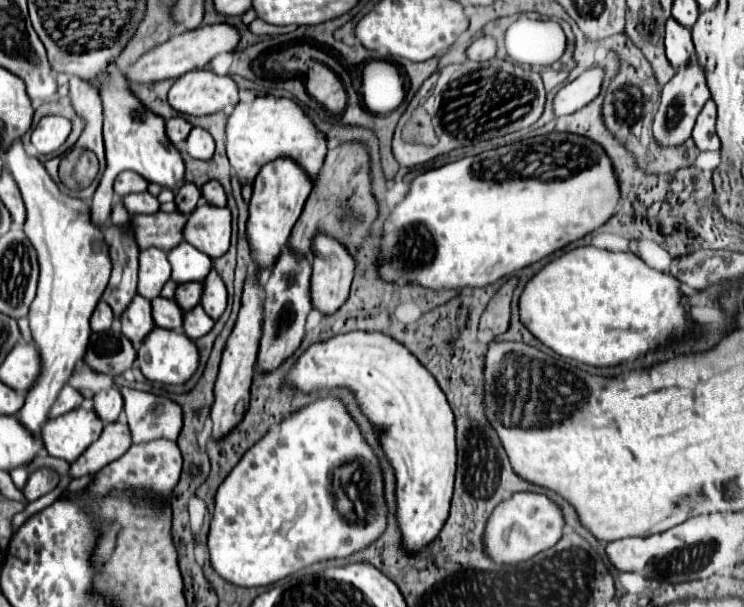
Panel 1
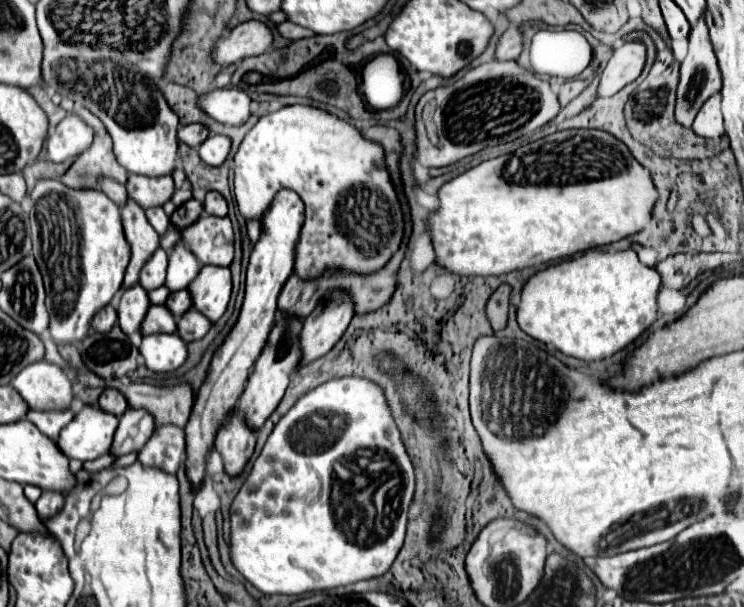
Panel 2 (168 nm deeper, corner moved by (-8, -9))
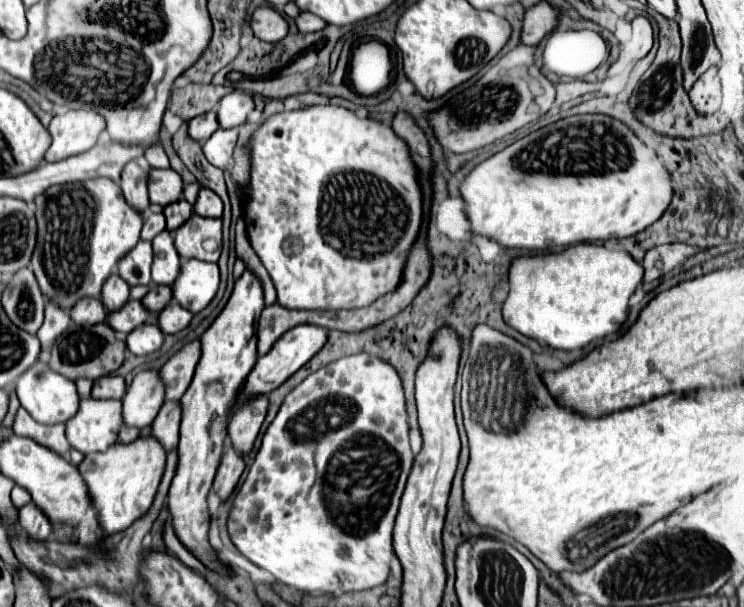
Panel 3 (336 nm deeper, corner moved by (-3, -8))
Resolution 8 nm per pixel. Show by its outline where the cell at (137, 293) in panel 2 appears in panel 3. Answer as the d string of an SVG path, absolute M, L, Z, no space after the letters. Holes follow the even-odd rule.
M112 275L112 279L108 279L104 283L104 289L102 289L102 303L104 307L114 313L118 311L120 307L124 307L126 303L130 301L130 285L124 283L124 279L120 279L120 275Z

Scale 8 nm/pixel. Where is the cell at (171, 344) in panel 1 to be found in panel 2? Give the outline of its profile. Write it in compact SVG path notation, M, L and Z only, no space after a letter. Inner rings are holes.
M153 334L143 336L139 352L149 370L169 372L185 362L187 344L177 334Z

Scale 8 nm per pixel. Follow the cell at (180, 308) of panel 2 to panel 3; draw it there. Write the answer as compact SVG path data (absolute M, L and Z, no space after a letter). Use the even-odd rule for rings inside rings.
M156 285L150 289L150 293L142 299L142 305L148 307L154 313L160 313L168 303L172 301L172 289L166 285Z

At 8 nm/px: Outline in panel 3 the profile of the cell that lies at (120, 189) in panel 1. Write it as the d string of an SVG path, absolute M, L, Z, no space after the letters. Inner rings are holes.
M150 169L148 173L148 195L150 203L170 205L182 199L182 179L172 169Z

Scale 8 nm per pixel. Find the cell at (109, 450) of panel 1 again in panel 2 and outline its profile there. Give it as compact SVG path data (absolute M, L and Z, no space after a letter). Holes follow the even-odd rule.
M127 408L119 420L111 452L123 456L127 452L139 452L153 434L153 416L143 408Z

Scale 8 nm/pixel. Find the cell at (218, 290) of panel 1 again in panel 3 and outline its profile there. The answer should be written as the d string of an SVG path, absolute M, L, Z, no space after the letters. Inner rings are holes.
M186 261L172 285L174 299L188 311L200 313L210 305L220 287L220 271L216 263Z

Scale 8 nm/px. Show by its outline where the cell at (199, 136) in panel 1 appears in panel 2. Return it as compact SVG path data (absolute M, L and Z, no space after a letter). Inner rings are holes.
M209 136L199 148L199 156L209 164L209 166L221 166L225 158L229 156L231 150L231 140L229 136Z

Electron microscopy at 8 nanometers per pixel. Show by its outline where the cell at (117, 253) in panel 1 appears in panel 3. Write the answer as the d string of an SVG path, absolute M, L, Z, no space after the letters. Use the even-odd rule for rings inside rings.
M130 161L124 165L122 177L120 177L120 189L124 193L124 199L140 215L144 215L150 205L148 189L146 189L146 173L148 173L148 169L142 169L136 161Z

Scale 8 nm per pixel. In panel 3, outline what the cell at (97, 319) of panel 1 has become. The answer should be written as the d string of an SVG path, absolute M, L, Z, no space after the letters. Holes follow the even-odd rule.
M80 299L76 307L72 307L70 315L78 325L96 325L106 321L106 307L102 305L100 299Z

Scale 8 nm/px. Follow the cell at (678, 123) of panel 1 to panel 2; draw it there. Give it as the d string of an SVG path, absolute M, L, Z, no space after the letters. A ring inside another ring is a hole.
M701 16L689 32L689 52L681 64L681 82L679 82L679 90L677 90L677 108L675 108L675 118L679 124L683 126L691 126L695 120L695 114L699 112L701 104L721 88L721 70L717 66L717 58L711 46L711 38L709 38L709 30L705 24L705 18Z

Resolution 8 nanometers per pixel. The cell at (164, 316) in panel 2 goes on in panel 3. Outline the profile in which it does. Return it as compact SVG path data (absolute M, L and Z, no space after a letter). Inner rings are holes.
M130 301L128 305L124 305L120 311L110 313L110 325L114 331L118 331L120 335L128 335L130 331L134 331L136 327L148 323L150 319L150 311L140 303L140 301Z

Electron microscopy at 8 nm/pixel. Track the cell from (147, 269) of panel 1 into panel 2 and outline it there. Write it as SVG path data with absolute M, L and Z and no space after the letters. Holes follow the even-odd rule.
M157 248L149 260L143 264L139 272L139 284L145 290L155 290L163 286L165 282L165 272L167 272L167 252L163 248Z

